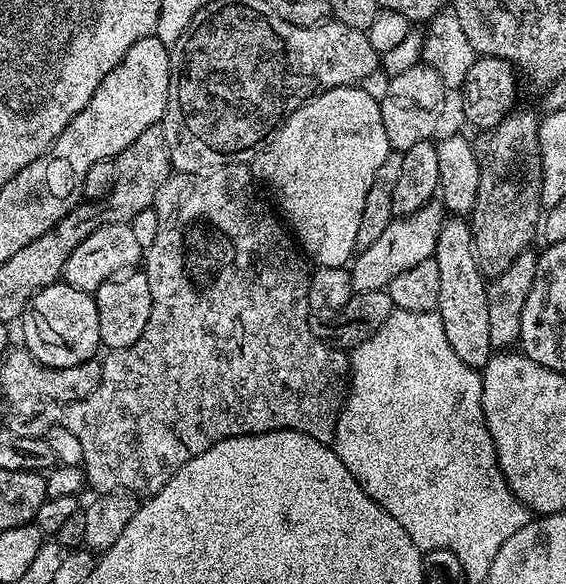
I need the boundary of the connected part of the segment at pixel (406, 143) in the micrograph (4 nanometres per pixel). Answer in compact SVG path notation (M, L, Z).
M419 63L408 67L402 74L391 76L386 82L386 94L381 94L384 131L388 131L391 150L401 151L416 143L431 140L442 121L446 109L448 87L431 65Z

